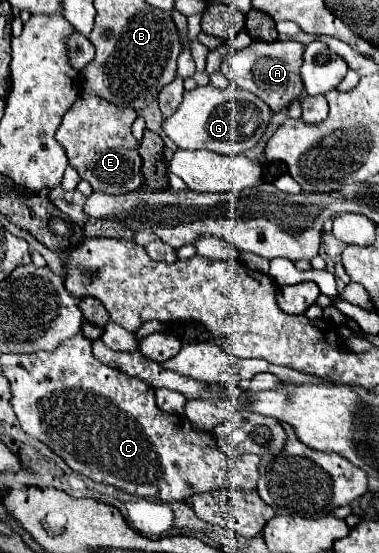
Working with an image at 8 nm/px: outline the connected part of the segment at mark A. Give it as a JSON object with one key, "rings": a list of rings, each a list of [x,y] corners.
{"rings":[[[296,40],[252,42],[244,50],[232,50],[230,54],[226,54],[220,68],[234,86],[250,90],[252,94],[262,98],[274,112],[278,112],[284,106],[288,106],[292,100],[296,100],[304,90],[300,82],[300,72],[298,72],[302,62],[302,52],[304,52],[304,44]]]}

